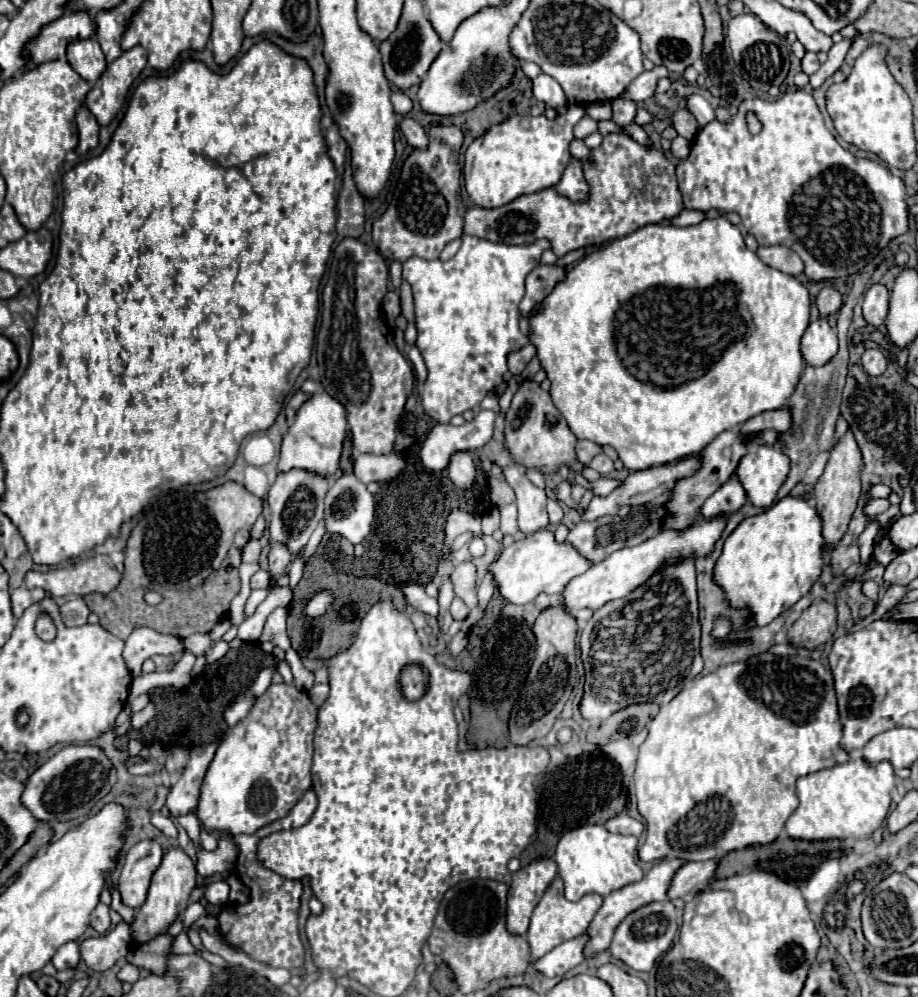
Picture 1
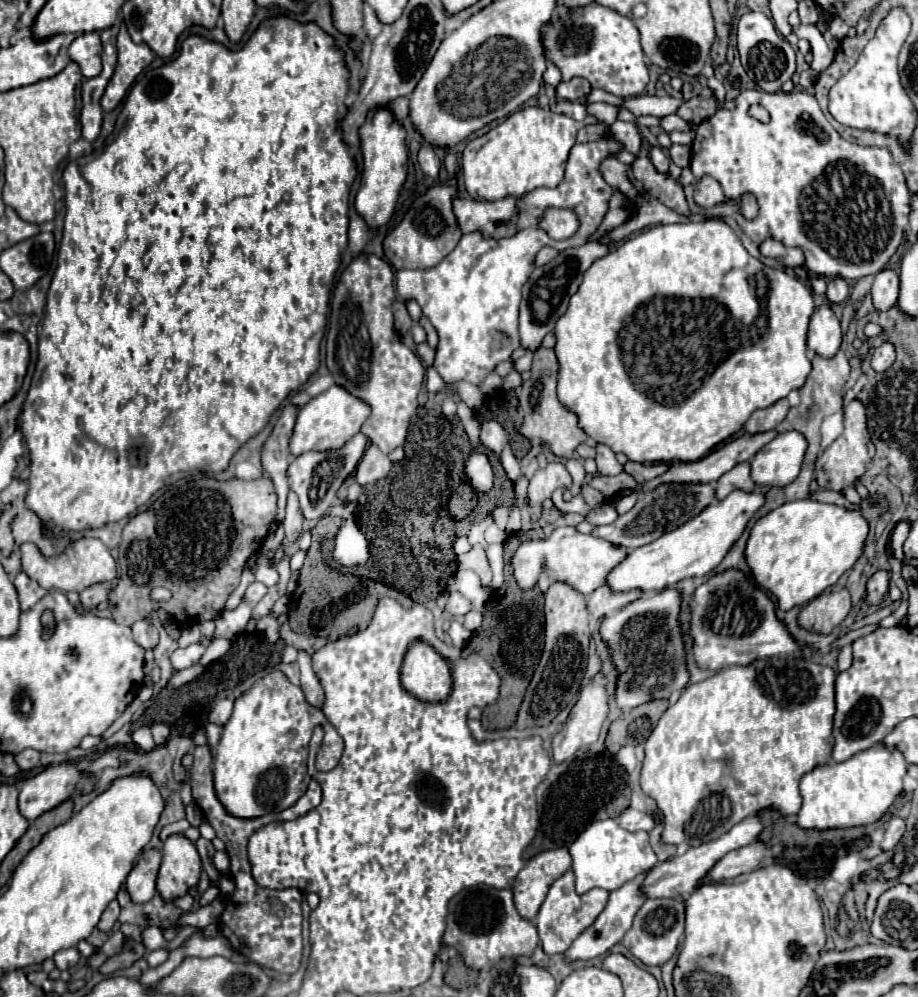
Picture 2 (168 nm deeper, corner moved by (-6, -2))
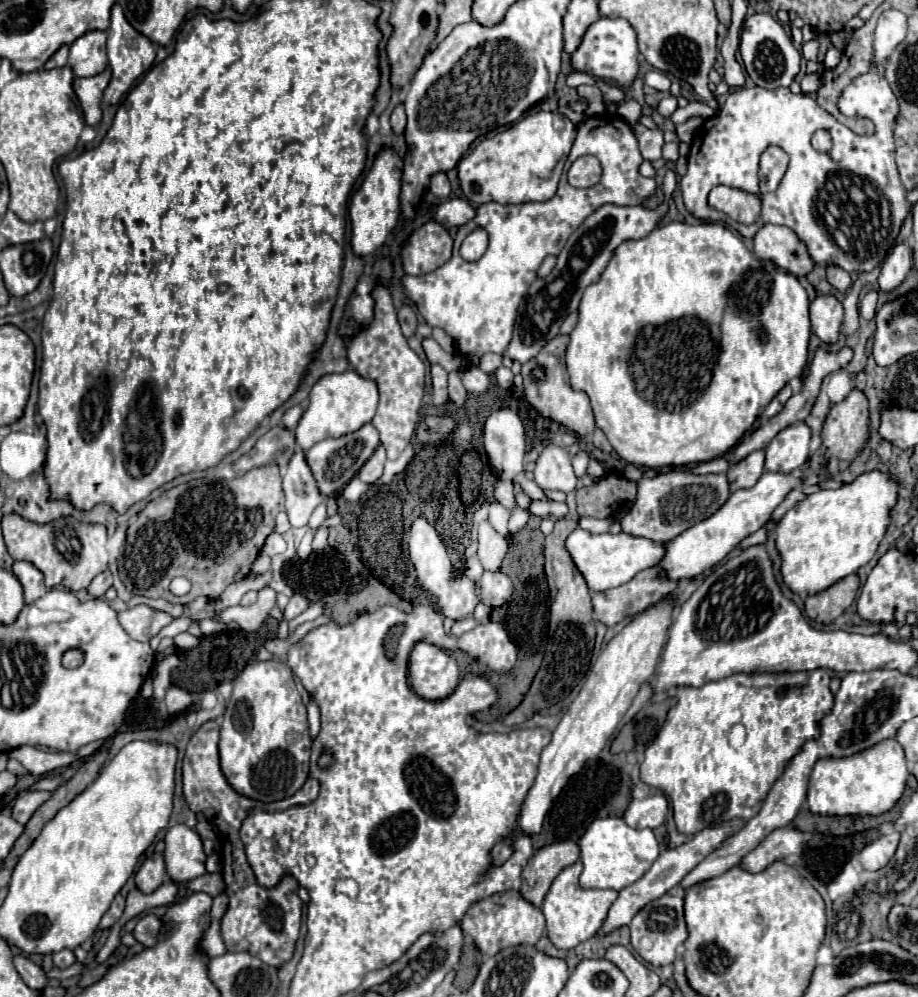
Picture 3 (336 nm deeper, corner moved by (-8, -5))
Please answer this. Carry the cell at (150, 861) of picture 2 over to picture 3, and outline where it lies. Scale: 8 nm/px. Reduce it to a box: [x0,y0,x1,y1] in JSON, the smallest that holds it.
[134,853,166,893]

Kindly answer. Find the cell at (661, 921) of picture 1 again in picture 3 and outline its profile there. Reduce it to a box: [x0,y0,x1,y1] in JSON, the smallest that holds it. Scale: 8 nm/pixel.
[630,893,688,967]

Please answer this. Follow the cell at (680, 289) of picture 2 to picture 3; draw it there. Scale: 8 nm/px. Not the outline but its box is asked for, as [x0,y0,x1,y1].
[566,221,810,467]

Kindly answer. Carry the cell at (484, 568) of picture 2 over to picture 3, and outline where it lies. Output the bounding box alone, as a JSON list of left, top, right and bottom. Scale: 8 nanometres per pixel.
[478,523,508,571]

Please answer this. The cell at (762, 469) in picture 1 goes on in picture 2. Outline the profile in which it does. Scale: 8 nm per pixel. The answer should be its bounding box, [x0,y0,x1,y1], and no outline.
[752,432,808,486]

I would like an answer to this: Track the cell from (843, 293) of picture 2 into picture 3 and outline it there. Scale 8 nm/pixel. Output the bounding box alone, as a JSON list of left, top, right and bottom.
[826,267,852,293]

